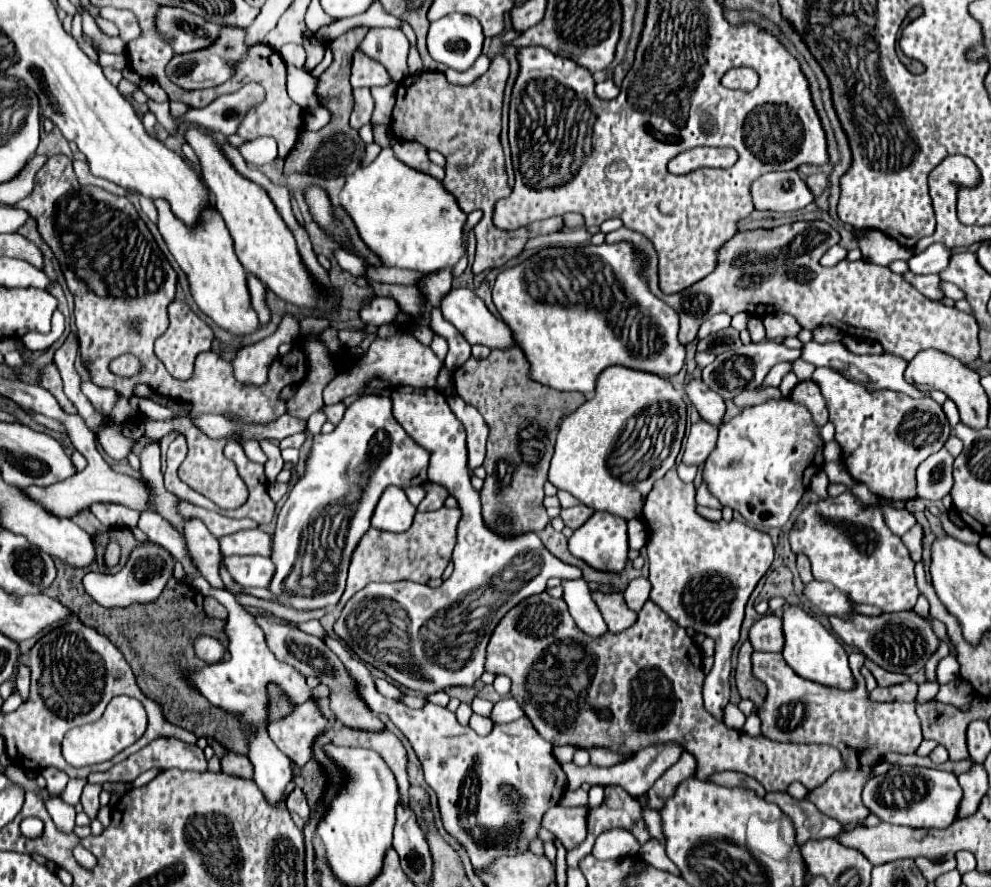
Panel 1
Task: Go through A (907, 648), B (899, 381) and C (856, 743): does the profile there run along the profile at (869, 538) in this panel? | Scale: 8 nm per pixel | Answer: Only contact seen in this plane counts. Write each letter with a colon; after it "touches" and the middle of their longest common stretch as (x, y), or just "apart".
A: touches (897, 611)
B: apart
C: apart

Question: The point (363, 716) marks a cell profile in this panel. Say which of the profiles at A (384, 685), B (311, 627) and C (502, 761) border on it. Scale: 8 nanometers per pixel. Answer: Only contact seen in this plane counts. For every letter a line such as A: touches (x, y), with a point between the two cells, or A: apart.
A: apart
B: touches (304, 631)
C: touches (349, 676)

